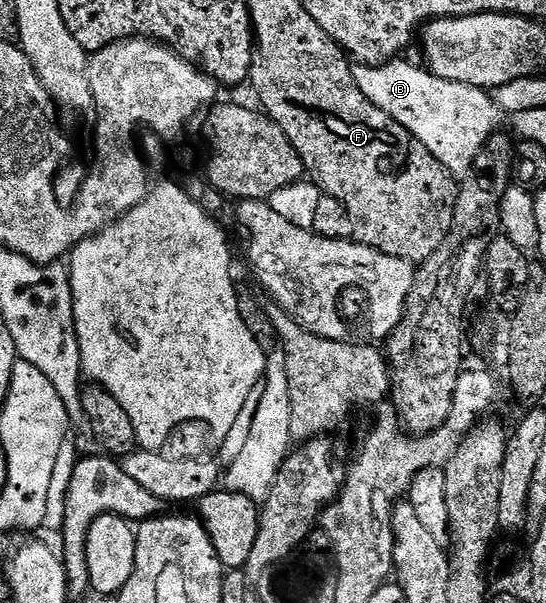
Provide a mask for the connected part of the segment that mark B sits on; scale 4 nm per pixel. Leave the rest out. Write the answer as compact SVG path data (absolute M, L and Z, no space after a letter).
M393 59L387 65L356 63L352 65L352 74L362 95L366 95L374 107L382 107L386 115L402 123L402 127L457 179L468 176L484 144L499 130L496 128L500 125L502 110L478 87L442 79L429 73L427 68L410 67L401 59Z

